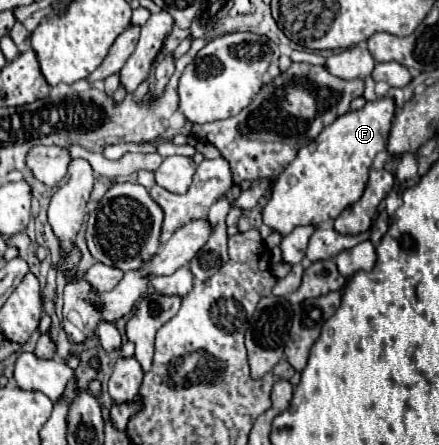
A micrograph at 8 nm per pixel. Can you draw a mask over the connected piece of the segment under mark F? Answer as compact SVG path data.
M384 96L366 102L364 108L350 110L336 118L336 122L326 126L316 140L300 148L298 156L288 164L272 188L272 196L264 208L264 224L286 236L296 226L318 226L334 220L344 208L358 202L368 182L372 160L378 152L386 150L394 112L394 98Z

